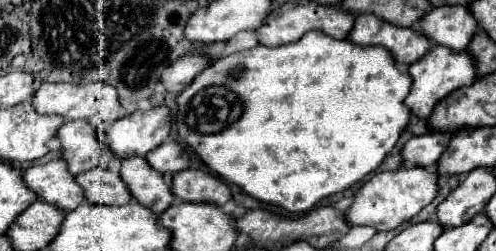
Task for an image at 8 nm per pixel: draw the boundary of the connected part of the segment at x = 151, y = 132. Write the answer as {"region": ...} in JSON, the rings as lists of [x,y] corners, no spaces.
{"region":[[[153,107],[147,113],[131,113],[105,131],[101,131],[103,143],[117,159],[145,157],[159,147],[171,129],[171,113],[167,107]]]}

